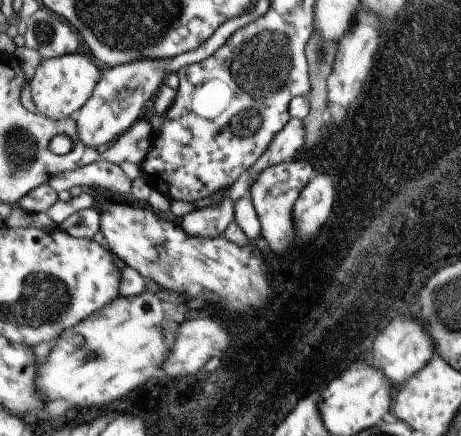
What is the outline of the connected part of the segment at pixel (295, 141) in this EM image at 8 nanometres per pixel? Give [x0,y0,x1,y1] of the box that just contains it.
[249,118,306,185]

